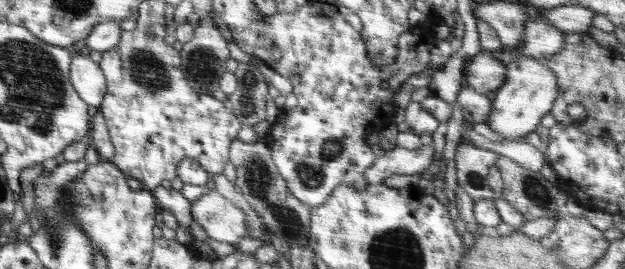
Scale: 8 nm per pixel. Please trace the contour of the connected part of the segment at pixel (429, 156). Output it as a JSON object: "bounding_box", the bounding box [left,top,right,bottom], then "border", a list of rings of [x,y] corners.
{"bounding_box":[365,142,435,185],"border":[[[433,142],[427,146],[421,146],[419,150],[407,150],[395,147],[378,155],[373,165],[365,170],[367,185],[381,184],[385,178],[393,174],[420,174],[429,170],[433,162],[435,148]]]}

